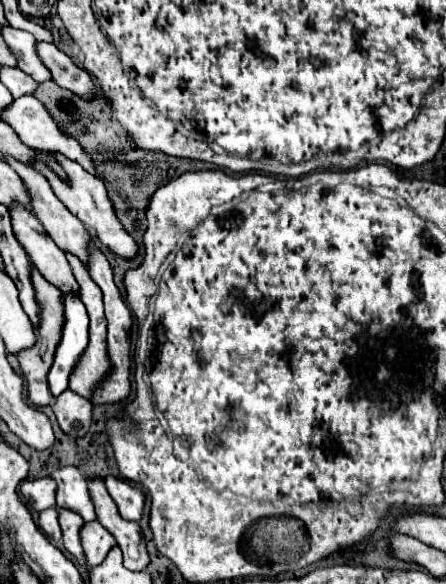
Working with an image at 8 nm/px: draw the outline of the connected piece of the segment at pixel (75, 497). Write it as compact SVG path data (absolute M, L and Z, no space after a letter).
M62 467L52 473L58 483L58 507L78 513L86 523L96 519L94 503L88 491L88 481L76 467Z

